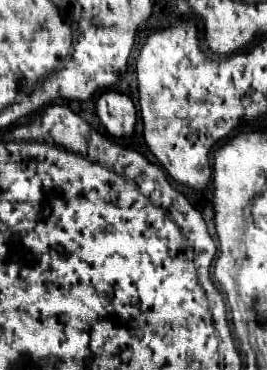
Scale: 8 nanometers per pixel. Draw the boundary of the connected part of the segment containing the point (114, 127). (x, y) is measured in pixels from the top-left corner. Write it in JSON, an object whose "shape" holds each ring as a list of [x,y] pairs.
{"shape":[[[118,91],[100,93],[96,101],[96,115],[114,137],[130,137],[134,131],[136,107],[126,95]]]}

